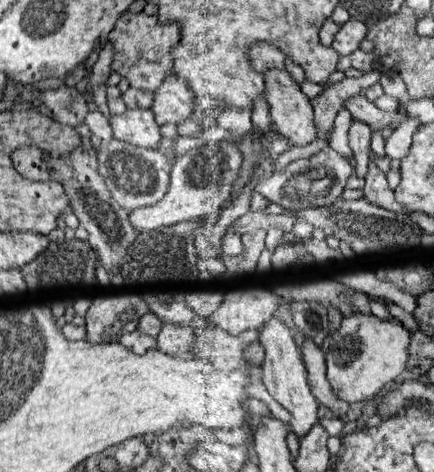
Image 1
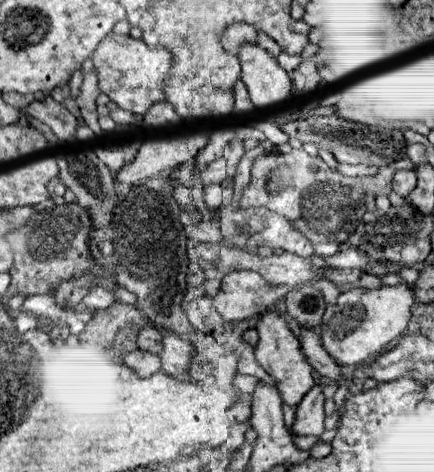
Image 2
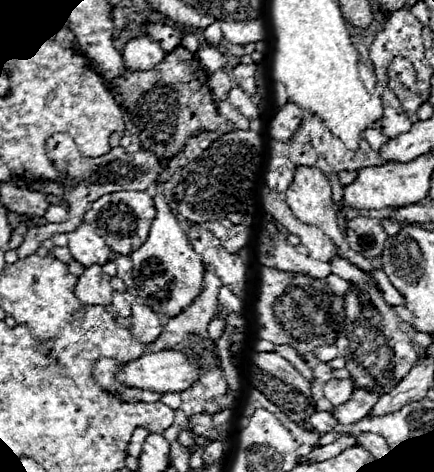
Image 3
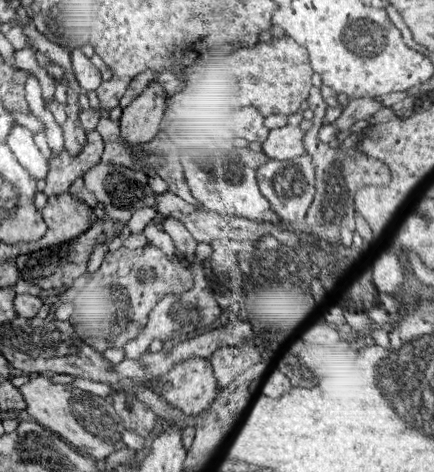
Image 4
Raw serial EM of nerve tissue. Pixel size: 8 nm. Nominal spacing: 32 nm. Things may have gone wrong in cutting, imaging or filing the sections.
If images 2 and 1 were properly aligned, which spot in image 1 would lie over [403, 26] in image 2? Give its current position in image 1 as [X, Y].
[428, 60]

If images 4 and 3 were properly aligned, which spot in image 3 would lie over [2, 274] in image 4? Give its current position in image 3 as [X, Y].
[324, 427]

